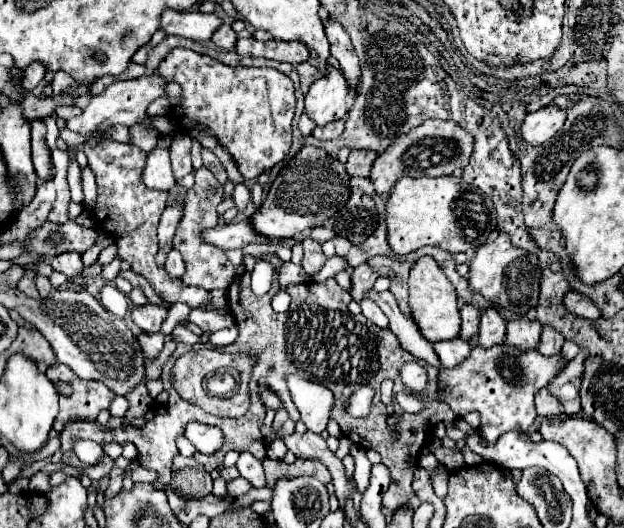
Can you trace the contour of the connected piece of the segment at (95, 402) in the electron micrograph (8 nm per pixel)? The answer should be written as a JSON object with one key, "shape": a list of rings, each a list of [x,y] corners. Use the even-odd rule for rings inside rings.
{"shape":[[[57,364],[47,370],[49,380],[65,380],[75,390],[71,398],[59,398],[59,414],[55,418],[53,428],[61,432],[61,428],[72,421],[96,421],[99,412],[109,406],[109,402],[115,398],[115,394],[101,382],[93,380],[81,380],[69,366]]]}

